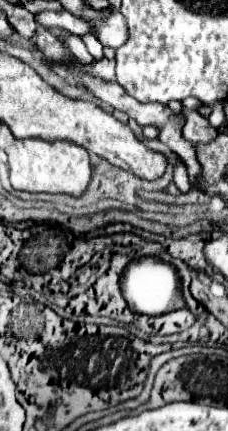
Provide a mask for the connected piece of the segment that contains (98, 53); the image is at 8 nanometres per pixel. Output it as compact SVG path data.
M83 35L83 43L87 45L89 53L91 53L95 59L103 59L103 47L101 47L101 43L99 43L93 35Z

